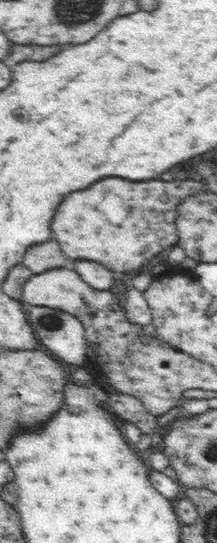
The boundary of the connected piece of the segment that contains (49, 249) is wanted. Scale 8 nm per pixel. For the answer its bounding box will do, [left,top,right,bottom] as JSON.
[23,239,68,274]

